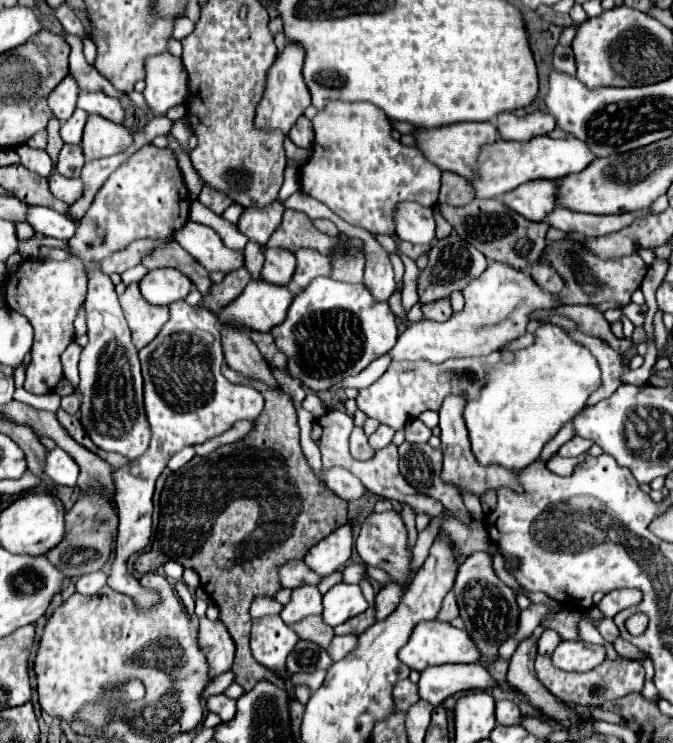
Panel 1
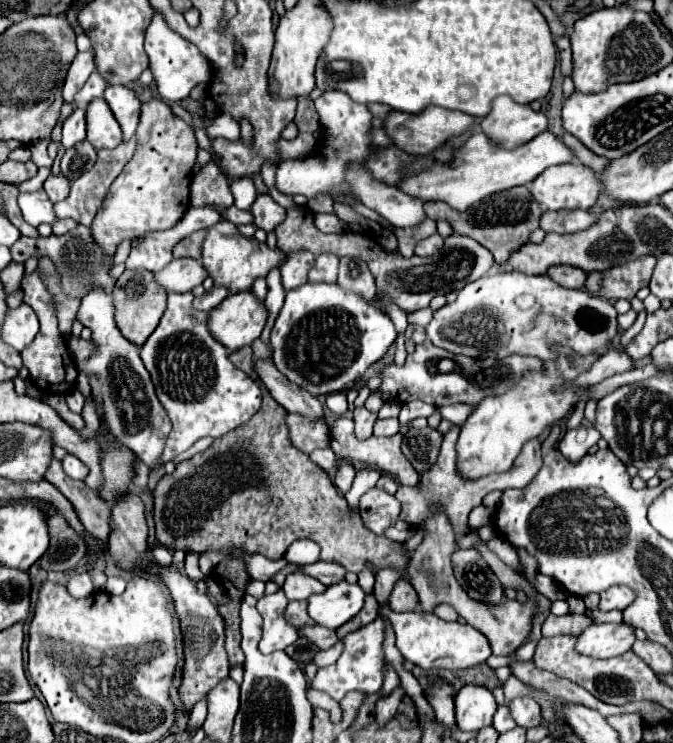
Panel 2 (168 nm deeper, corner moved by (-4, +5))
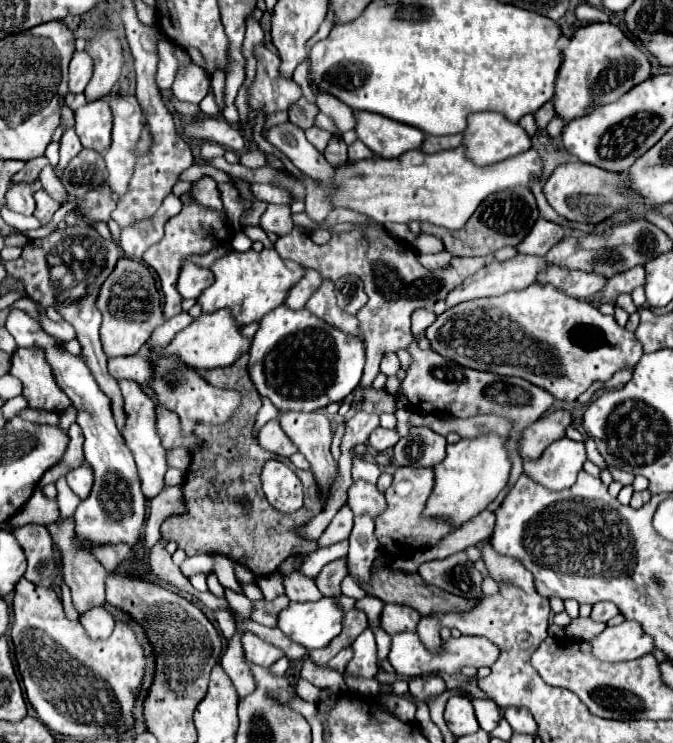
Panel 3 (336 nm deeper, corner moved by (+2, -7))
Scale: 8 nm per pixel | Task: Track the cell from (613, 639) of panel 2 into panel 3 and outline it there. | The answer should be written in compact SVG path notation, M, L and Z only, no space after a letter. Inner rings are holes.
M625 620L619 626L605 628L593 640L593 654L605 662L621 662L635 660L643 654L653 652L655 644L647 632L643 632L641 624L633 620Z

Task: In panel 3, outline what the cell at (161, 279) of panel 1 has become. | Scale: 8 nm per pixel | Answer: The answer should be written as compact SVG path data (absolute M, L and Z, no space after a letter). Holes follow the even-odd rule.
M187 262L181 268L177 290L183 298L197 298L205 288L209 288L213 280L215 278L211 276L209 268L201 268L195 262Z

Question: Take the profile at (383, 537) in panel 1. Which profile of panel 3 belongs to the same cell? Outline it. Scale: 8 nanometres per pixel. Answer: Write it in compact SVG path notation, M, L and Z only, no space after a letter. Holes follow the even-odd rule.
M353 480L349 488L349 508L355 514L371 514L373 518L385 510L385 498L375 484L365 480Z

